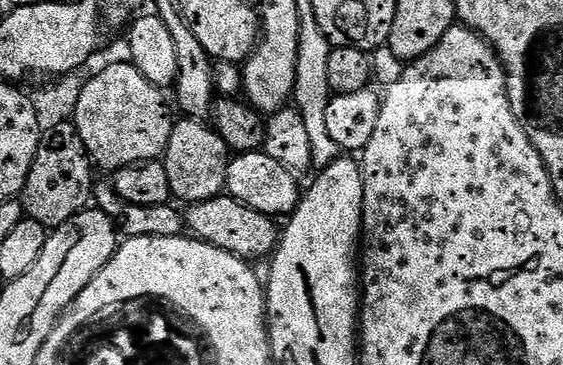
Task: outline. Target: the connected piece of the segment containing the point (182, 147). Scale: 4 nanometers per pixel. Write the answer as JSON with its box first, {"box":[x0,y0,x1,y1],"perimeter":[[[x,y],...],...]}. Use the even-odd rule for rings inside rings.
{"box":[163,117,231,204],"perimeter":[[[182,117],[171,132],[163,161],[167,168],[169,193],[178,203],[192,204],[222,197],[231,151],[212,125],[196,118]]]}

